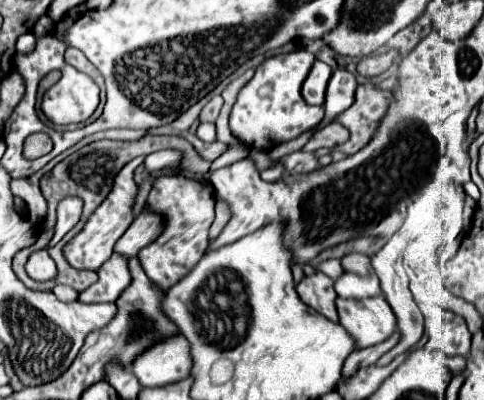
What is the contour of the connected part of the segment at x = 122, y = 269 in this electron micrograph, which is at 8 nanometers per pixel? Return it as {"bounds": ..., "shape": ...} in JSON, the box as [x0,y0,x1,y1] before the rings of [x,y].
{"bounds":[79,253,131,303],"shape":[[[113,253],[109,257],[109,261],[105,261],[97,269],[99,281],[95,285],[91,285],[89,289],[81,291],[79,301],[83,301],[83,303],[113,303],[113,301],[117,301],[117,297],[131,283],[127,263],[129,263],[129,259],[125,259],[125,255]]]}

